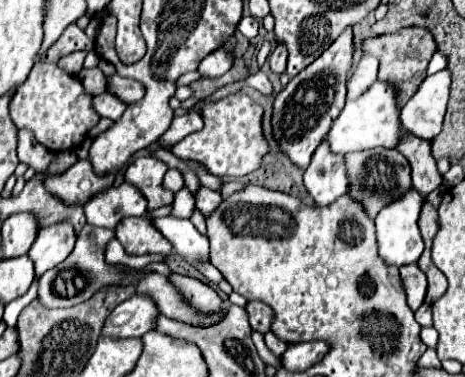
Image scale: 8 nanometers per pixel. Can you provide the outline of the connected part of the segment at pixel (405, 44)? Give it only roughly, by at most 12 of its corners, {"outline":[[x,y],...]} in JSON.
{"outline":[[421,29],[361,43],[379,59],[379,79],[399,91],[399,109],[425,79],[435,53]]}

